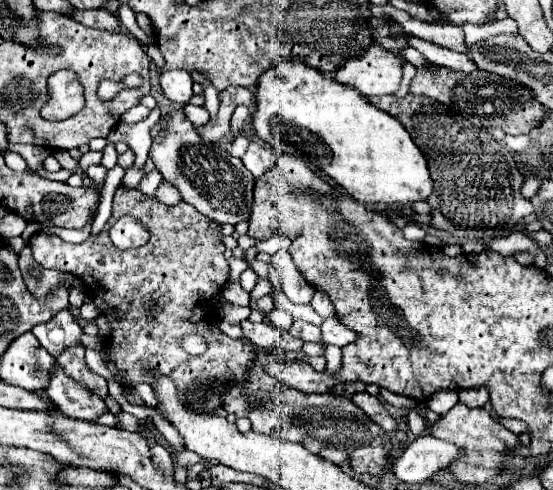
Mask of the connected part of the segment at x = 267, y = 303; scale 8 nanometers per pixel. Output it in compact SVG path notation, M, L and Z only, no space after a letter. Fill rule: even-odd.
M264 296L256 302L250 302L249 307L252 310L259 310L263 313L264 318L268 319L268 314L273 310L274 304L272 298L268 296Z

